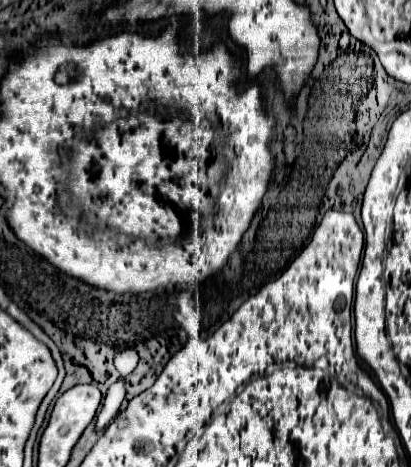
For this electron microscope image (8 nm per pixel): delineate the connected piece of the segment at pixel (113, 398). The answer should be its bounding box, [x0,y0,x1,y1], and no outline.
[95,379,125,431]

